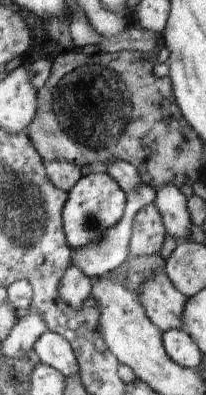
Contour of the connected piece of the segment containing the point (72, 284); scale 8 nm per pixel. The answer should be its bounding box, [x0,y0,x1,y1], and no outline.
[59,264,93,307]

